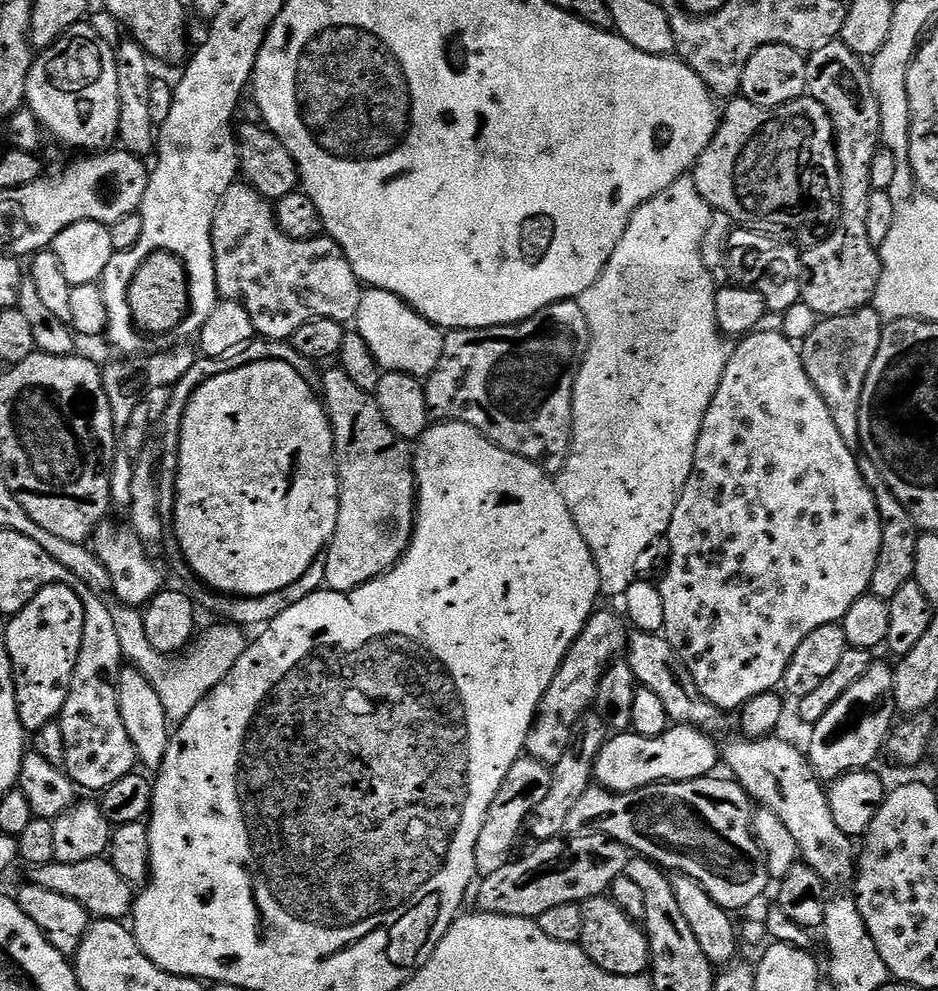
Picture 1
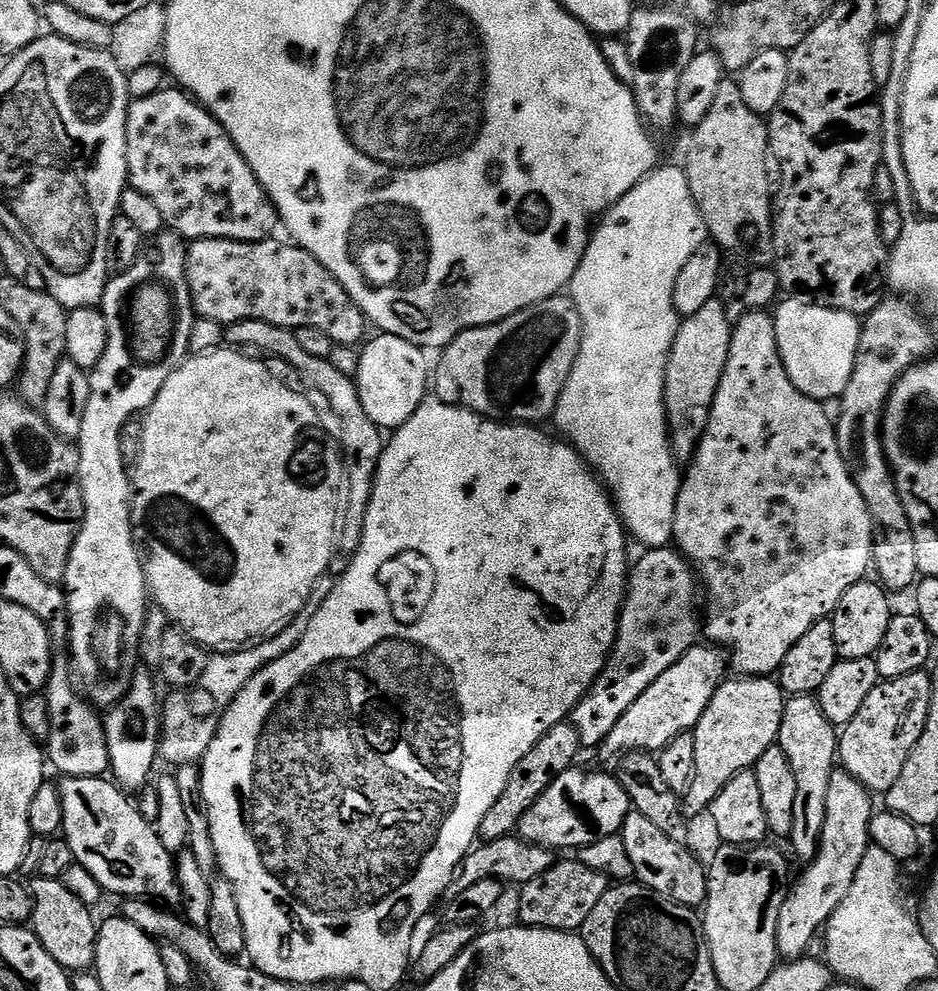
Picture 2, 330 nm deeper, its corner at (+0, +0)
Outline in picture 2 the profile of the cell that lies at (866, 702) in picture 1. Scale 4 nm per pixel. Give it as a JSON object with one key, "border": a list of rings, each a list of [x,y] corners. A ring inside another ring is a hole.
{"border":[[[833,771],[830,790],[826,793],[826,826],[822,826],[822,838],[818,854],[807,865],[808,868],[796,880],[796,885],[787,889],[782,910],[778,914],[776,951],[784,962],[803,960],[808,956],[808,947],[838,910],[842,898],[846,898],[854,874],[862,866],[862,854],[870,846],[870,822],[874,815],[873,793],[858,782],[849,772]]]}

